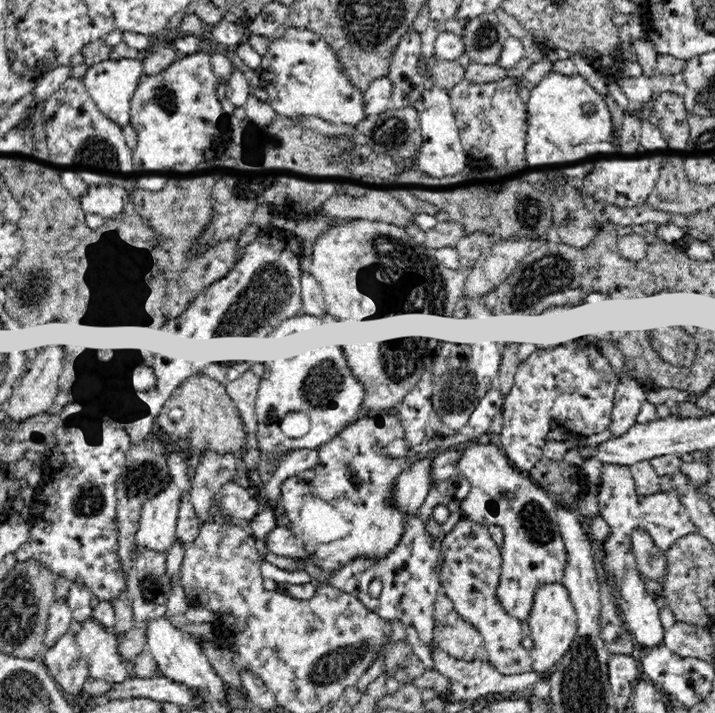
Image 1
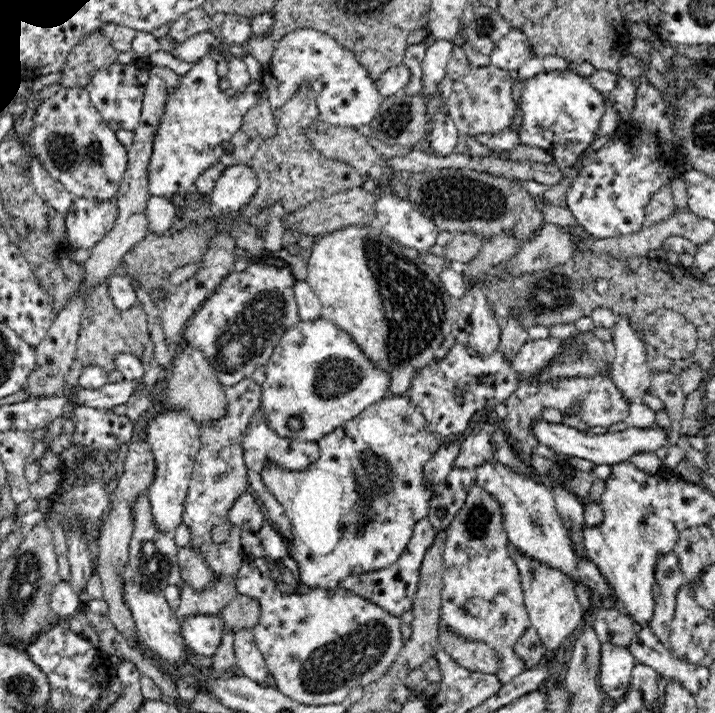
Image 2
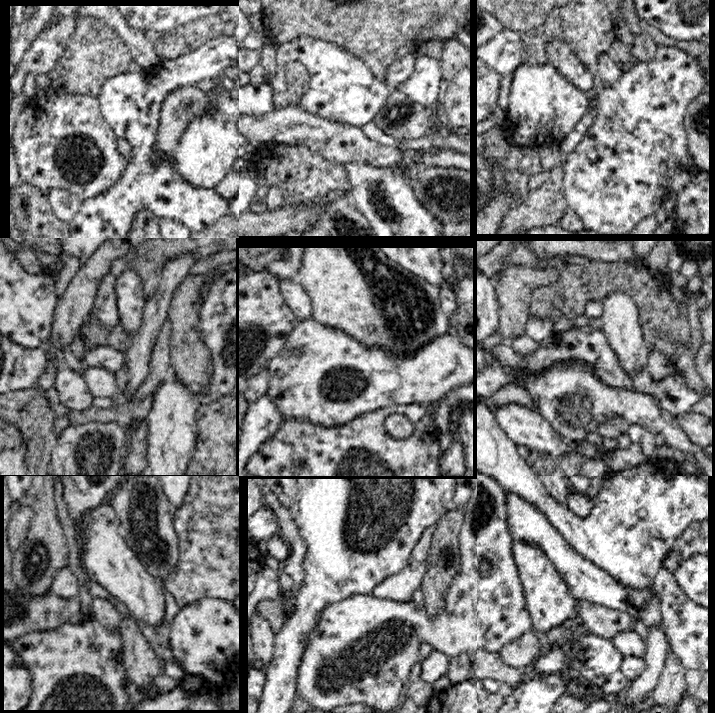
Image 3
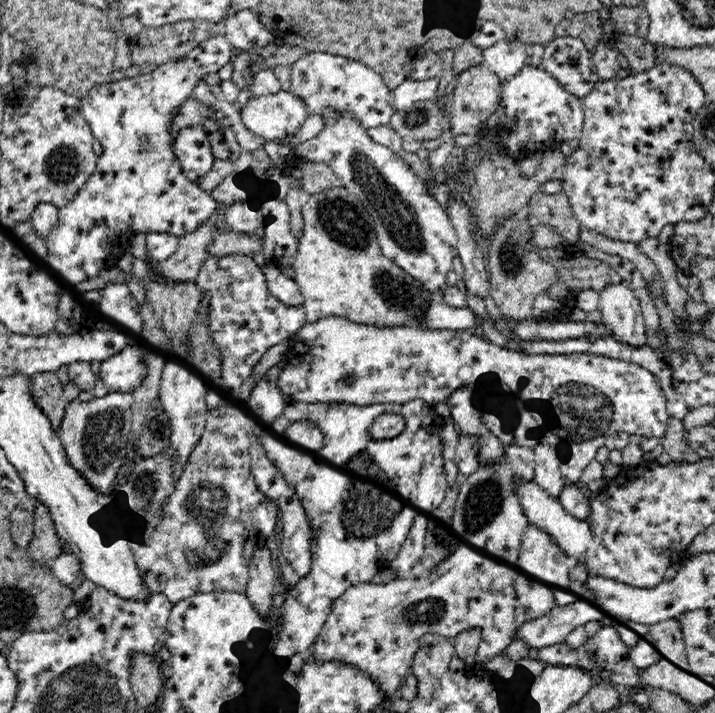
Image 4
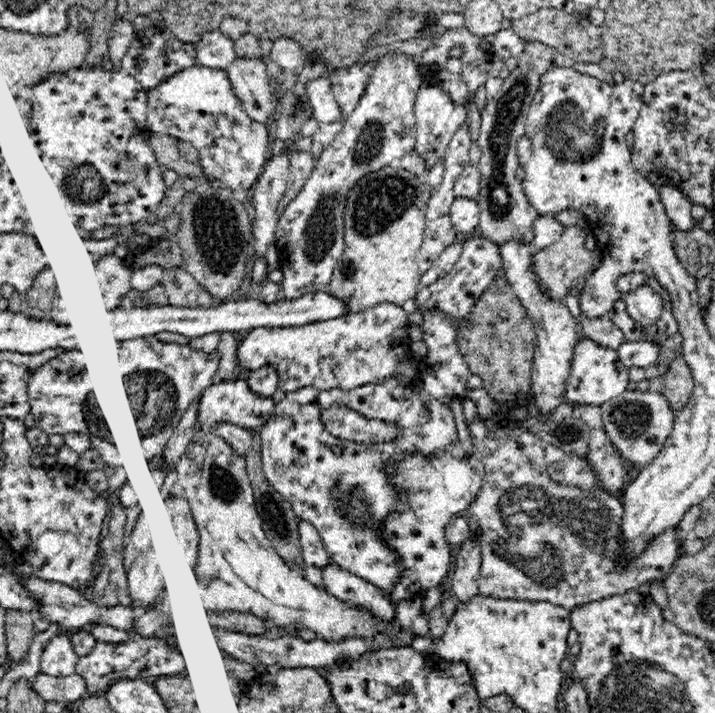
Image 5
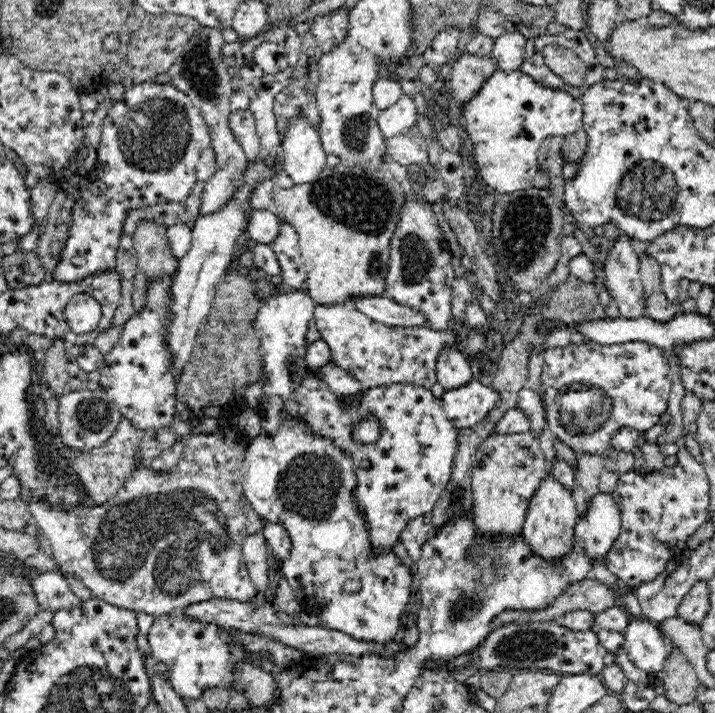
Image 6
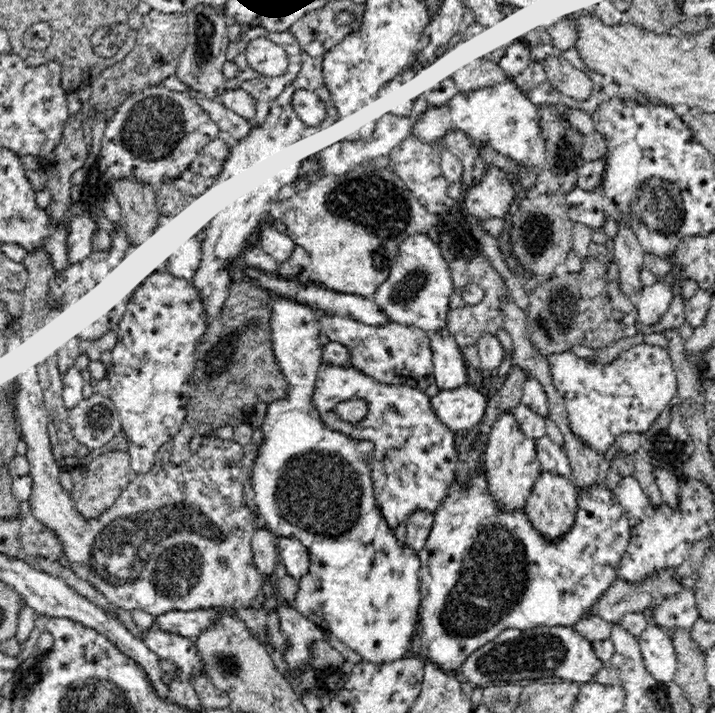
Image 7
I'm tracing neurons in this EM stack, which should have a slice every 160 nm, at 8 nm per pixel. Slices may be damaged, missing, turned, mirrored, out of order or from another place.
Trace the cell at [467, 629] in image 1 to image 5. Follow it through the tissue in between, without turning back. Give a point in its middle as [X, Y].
[188, 705]

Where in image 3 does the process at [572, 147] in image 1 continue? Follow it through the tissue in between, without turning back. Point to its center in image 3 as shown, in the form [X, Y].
[543, 107]

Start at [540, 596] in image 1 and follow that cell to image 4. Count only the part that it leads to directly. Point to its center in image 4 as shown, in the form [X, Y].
[543, 568]

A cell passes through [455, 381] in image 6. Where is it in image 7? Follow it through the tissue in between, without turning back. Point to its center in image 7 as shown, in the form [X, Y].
[450, 371]

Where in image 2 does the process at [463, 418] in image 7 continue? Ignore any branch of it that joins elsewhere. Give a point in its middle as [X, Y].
[609, 449]

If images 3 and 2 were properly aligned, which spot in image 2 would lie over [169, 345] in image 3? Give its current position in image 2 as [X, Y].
[172, 346]

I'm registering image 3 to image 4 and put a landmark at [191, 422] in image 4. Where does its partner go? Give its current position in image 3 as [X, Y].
[181, 432]

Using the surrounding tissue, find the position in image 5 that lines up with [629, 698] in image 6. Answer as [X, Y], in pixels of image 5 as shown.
[71, 703]

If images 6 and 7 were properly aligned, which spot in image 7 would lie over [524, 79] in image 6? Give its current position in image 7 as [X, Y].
[529, 88]

